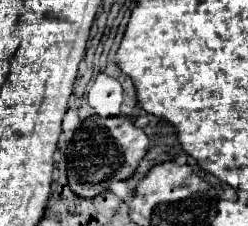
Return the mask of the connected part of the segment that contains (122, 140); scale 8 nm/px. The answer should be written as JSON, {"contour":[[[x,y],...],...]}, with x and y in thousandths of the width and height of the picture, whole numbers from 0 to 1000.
{"contour":[[[359,513],[302,575],[270,646],[270,796],[278,832],[319,876],[375,876],[440,832],[464,796],[512,796],[601,655],[601,602],[585,575],[544,566],[528,522],[407,522]]]}

